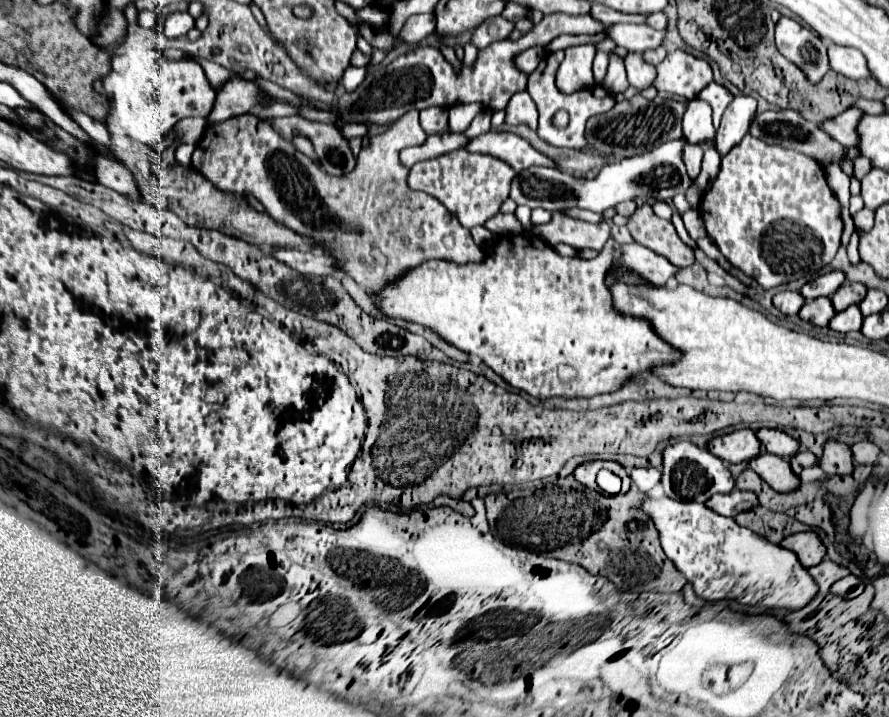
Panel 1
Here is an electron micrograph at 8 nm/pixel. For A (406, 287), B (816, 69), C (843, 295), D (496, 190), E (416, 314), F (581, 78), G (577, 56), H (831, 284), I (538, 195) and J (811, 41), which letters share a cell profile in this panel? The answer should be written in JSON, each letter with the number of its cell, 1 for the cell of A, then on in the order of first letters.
{"A":1,"B":2,"C":3,"D":4,"E":1,"F":5,"G":5,"H":6,"I":7,"J":2}

